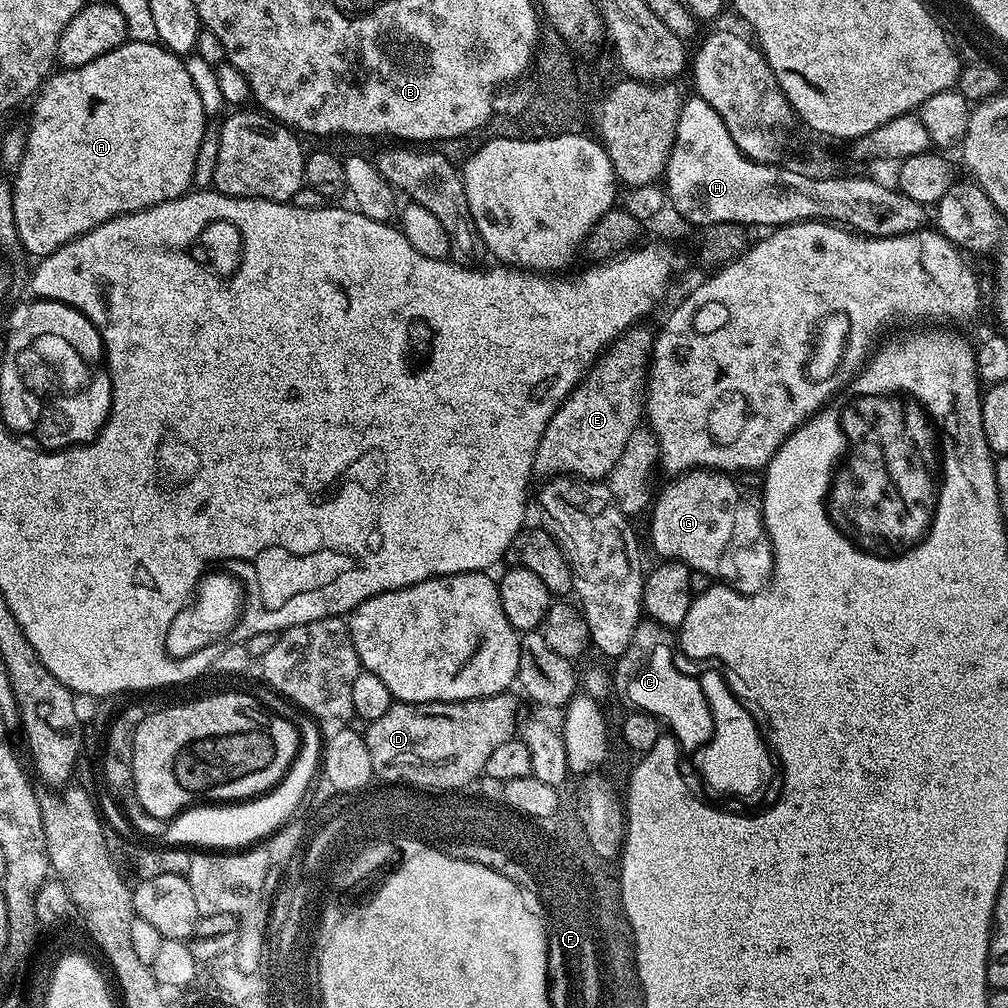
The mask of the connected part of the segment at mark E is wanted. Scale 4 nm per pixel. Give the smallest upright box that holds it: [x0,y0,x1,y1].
[534,326,654,482]

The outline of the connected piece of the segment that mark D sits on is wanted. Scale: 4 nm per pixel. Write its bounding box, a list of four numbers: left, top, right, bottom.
[363,691,516,789]

